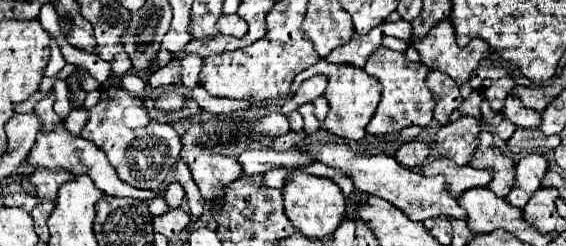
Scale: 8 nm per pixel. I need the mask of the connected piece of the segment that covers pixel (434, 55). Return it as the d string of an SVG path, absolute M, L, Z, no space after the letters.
M450 20L438 22L426 34L426 38L414 42L414 48L420 52L422 62L430 70L448 74L452 80L456 80L456 84L468 82L472 72L478 68L478 62L490 54L490 46L480 38L460 48L456 44L454 24Z

